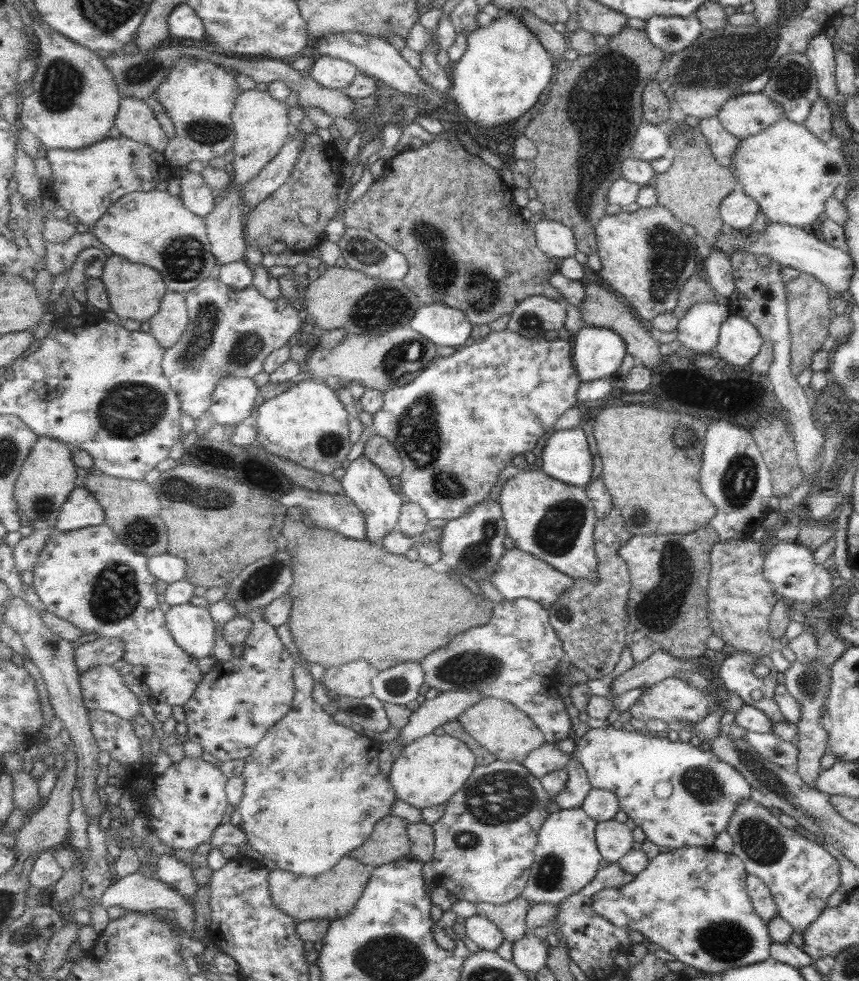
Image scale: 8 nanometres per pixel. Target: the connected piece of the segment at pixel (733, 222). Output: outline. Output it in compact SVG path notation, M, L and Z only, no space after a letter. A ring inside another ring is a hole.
M738 188L733 190L719 207L724 227L728 226L736 230L747 229L749 225L752 225L756 220L757 211L758 205L755 200Z

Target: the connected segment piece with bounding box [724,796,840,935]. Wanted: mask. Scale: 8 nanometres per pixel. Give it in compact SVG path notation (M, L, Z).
M750 796L737 803L737 808L733 809L733 814L729 817L728 828L724 831L731 836L733 842L730 853L740 858L747 875L755 875L768 889L778 916L791 926L793 933L801 935L826 908L828 896L840 886L839 864L835 860L834 852L820 843L802 837L793 828L782 826L777 818L769 813L765 802L754 802Z

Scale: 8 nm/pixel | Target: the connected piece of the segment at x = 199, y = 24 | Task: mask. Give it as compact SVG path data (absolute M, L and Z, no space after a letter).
M186 2L179 4L169 16L169 28L171 34L179 38L191 38L203 40L208 34L205 30L205 23L197 11Z

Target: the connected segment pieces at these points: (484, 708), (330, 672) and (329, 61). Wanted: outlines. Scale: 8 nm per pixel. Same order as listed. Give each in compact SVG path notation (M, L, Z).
M481 698L458 718L465 730L479 741L495 759L524 763L529 752L545 745L545 733L533 719L512 702L501 698Z
M355 661L327 668L322 676L322 681L325 687L330 690L330 693L334 692L339 695L365 698L366 696L374 694L372 681L376 674L376 668L369 661Z
M324 56L314 60L307 72L323 86L347 90L356 80L360 70L347 60Z

